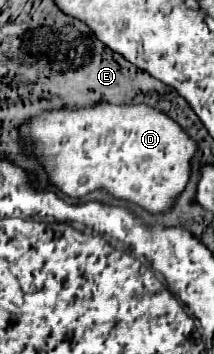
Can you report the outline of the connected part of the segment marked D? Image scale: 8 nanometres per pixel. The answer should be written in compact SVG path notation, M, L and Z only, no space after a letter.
M100 104L86 110L52 110L34 120L20 132L24 138L32 138L36 154L44 156L52 184L72 198L82 198L92 190L104 188L116 198L134 202L148 212L166 212L190 178L190 158L196 152L196 142L174 120L150 106Z

